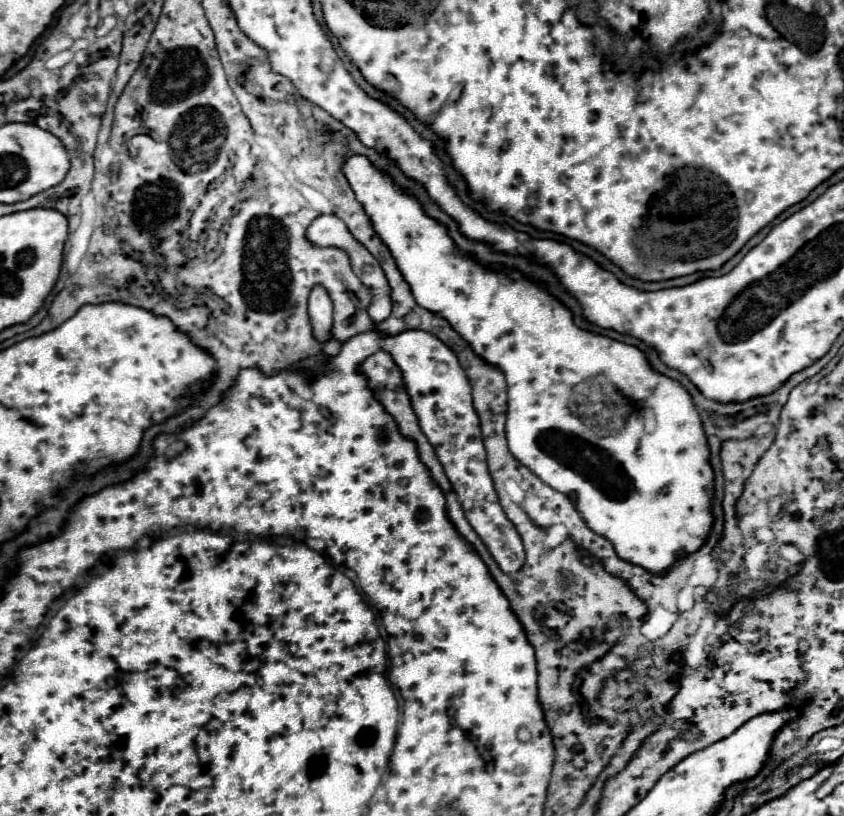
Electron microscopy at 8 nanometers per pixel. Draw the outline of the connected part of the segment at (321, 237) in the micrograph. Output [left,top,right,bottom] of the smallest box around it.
[308,215,352,247]

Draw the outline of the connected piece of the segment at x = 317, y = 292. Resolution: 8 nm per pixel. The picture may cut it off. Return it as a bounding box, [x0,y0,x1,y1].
[308,287,332,343]

